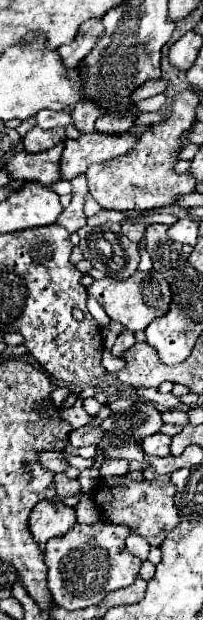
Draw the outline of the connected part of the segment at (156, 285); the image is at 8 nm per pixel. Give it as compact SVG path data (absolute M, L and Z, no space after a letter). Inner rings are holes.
M151 270L151 272L135 272L133 276L129 276L125 280L117 280L117 278L95 280L91 286L87 286L87 292L99 300L101 308L111 316L111 320L121 322L131 332L145 330L147 324L151 324L155 318L167 314L169 302L171 302L169 284L155 270Z

